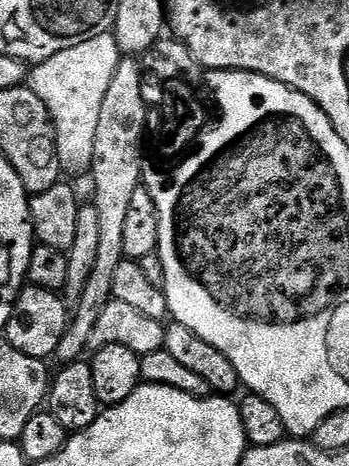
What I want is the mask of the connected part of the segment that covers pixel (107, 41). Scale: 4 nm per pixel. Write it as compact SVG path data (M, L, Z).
M109 31L39 62L29 74L29 88L45 103L55 123L60 168L67 174L69 171L80 175L91 170L102 102L121 60L115 34Z

